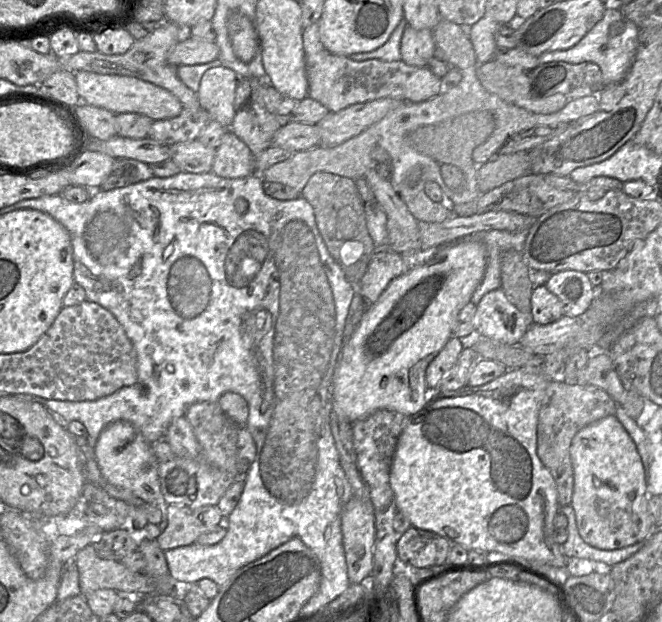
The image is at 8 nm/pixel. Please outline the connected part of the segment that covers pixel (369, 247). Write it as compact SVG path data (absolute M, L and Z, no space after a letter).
M327 172L314 173L307 181L300 196L312 206L318 231L325 242L327 250L342 268L354 291L345 320L344 344L357 328L366 309L361 294L361 279L376 251L376 246L366 227L363 202L356 188L355 180Z

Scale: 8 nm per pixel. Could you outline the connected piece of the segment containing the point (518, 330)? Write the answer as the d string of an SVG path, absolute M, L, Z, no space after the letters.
M501 288L488 292L476 305L476 334L518 345L530 324L530 317L520 312Z

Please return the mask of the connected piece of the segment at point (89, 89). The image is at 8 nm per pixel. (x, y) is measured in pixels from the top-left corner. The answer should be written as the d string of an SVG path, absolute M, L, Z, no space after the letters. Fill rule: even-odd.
M78 71L75 72L75 79L82 102L105 108L114 114L136 112L153 120L162 120L175 117L182 110L180 100L170 91L134 76Z

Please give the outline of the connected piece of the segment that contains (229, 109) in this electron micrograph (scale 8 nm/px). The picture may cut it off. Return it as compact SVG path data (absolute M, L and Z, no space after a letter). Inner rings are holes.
M218 66L208 69L201 77L198 101L211 120L230 128L236 113L234 106L238 75L231 69Z

